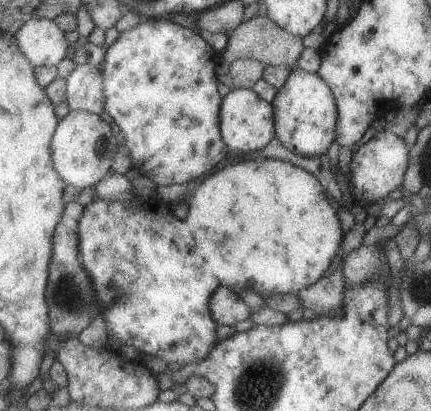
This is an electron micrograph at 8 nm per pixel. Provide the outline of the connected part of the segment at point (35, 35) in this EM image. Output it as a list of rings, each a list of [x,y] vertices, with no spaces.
[[[51,19],[28,20],[17,32],[16,39],[35,67],[63,62],[71,46],[64,28]]]

